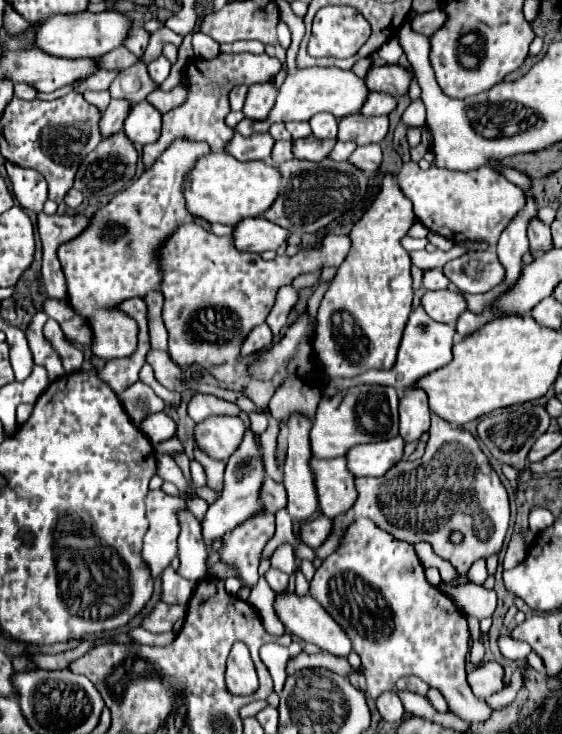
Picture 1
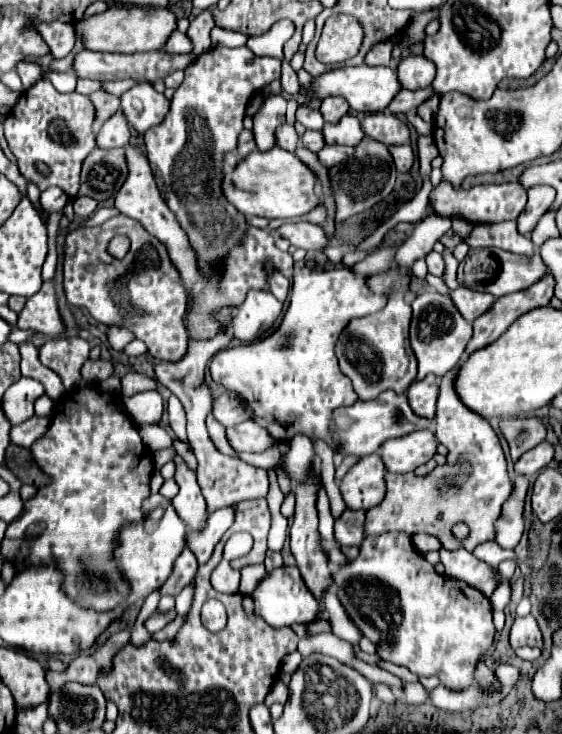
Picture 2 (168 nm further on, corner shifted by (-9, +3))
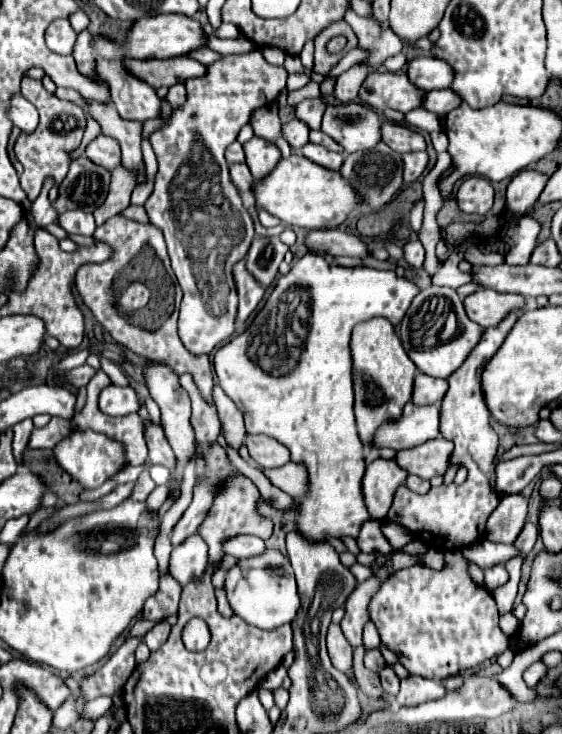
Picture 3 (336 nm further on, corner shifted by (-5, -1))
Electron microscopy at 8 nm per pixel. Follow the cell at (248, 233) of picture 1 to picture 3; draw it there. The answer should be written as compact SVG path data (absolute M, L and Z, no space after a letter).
M338 229L308 231L304 243L310 251L320 255L330 255L330 257L340 257L340 255L366 257L368 255L368 245L358 235L350 235Z

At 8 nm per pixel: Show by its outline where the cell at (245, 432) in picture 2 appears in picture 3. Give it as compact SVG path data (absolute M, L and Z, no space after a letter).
M246 433L244 439L250 457L260 465L260 467L282 467L290 461L290 451L284 449L282 443L278 443L272 437L266 435L250 435Z

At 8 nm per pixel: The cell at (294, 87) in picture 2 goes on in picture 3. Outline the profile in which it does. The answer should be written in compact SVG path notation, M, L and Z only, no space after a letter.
M285 87L277 97L277 105L279 107L279 116L282 123L286 123L292 119L292 109L287 105L288 90Z

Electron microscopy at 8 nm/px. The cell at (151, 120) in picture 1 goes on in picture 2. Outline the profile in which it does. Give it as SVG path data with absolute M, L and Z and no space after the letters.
M138 83L120 97L120 111L138 133L146 133L156 121L162 121L168 109L170 101L150 83Z

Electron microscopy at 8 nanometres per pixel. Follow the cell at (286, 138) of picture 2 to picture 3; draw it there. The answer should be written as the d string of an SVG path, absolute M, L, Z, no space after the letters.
M292 119L282 127L282 135L288 141L288 145L292 147L292 151L300 151L308 143L308 133L310 133L310 129L298 119Z

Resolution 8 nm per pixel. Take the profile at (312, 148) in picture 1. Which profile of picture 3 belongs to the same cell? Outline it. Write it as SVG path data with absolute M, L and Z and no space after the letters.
M358 101L346 103L346 105L344 103L328 105L328 109L324 111L324 119L322 119L322 131L330 135L338 145L342 145L346 153L372 149L380 141L380 121L378 121L376 111Z

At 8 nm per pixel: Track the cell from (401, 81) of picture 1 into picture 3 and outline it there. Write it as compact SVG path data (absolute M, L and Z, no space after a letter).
M418 57L408 63L408 77L420 89L446 89L452 81L452 69L434 57Z

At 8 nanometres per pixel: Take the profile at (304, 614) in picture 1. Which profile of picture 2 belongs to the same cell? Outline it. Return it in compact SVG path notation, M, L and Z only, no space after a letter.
M282 565L280 569L272 569L270 573L266 573L250 597L254 601L254 613L274 629L312 621L318 613L318 603L312 593L308 593L308 587L304 585L300 571L294 565Z

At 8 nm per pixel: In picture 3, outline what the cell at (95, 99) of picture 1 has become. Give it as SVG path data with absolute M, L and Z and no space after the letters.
M87 115L87 125L82 138L82 145L80 145L80 149L76 149L76 151L74 151L74 159L78 158L78 155L86 149L86 145L88 145L88 143L90 143L90 141L92 141L92 139L97 137L100 133L100 125L96 123L93 118Z

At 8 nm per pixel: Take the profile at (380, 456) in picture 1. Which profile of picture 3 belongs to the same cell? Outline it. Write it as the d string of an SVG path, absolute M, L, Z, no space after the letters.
M436 437L432 441L426 441L424 445L416 445L412 449L400 449L396 453L396 461L404 471L418 475L422 479L432 479L436 475L444 475L448 469L448 459L454 445L444 439Z

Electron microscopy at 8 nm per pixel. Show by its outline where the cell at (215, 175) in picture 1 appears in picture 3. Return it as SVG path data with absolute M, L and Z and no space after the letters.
M298 153L282 157L264 181L254 181L252 193L258 209L268 211L286 225L296 225L308 231L340 225L360 203L354 189L340 177L338 171L328 171Z

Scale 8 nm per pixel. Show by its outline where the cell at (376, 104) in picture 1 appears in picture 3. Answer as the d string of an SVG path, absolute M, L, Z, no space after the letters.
M436 89L436 91L428 91L428 97L424 97L422 109L432 111L436 115L446 115L460 103L462 103L460 97L456 93L452 93L450 89Z

